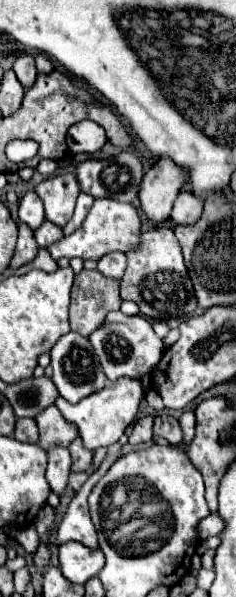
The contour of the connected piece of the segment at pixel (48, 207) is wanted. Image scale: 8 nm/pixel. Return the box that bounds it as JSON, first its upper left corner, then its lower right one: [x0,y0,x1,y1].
[36,174,80,228]

